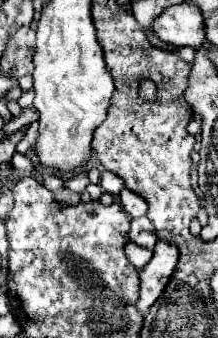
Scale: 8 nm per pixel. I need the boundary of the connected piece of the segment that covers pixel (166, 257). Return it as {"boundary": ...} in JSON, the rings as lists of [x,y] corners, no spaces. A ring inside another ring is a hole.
{"boundary":[[[159,240],[155,246],[155,256],[139,272],[141,274],[141,292],[139,292],[139,300],[137,300],[137,310],[141,310],[141,314],[147,314],[149,308],[157,302],[157,298],[163,294],[173,272],[177,270],[177,260],[179,260],[177,246],[171,242]]]}

